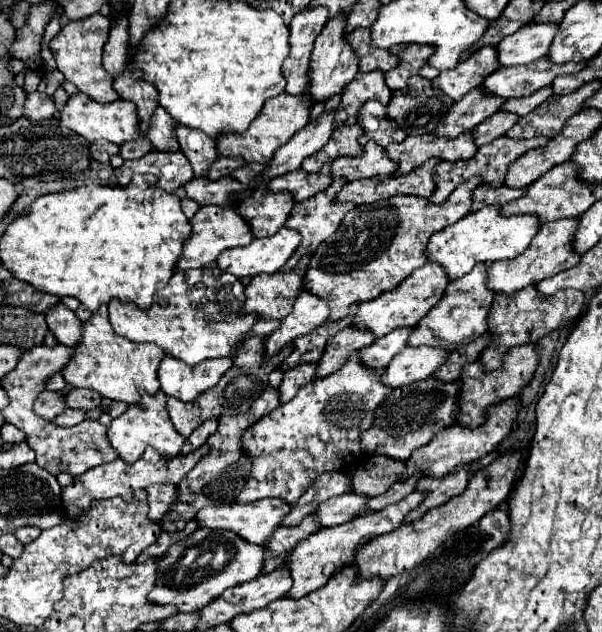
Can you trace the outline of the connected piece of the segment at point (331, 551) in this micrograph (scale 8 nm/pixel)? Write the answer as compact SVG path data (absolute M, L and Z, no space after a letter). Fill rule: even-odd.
M412 492L404 500L400 500L396 504L390 504L388 508L384 508L380 512L374 512L374 514L368 514L368 516L356 516L350 522L338 524L338 526L332 526L332 528L320 528L318 532L314 532L310 536L306 536L304 540L300 540L294 546L294 550L288 554L288 558L284 560L284 566L288 568L290 576L294 578L294 584L292 584L292 588L290 588L290 592L286 596L288 598L302 598L302 596L318 590L320 586L324 586L324 582L328 582L334 572L342 570L342 566L352 562L354 552L362 544L370 542L372 538L376 538L380 534L388 534L394 528L398 528L402 524L404 516L414 506L418 506L418 502L422 502L422 498L424 498L424 494Z

